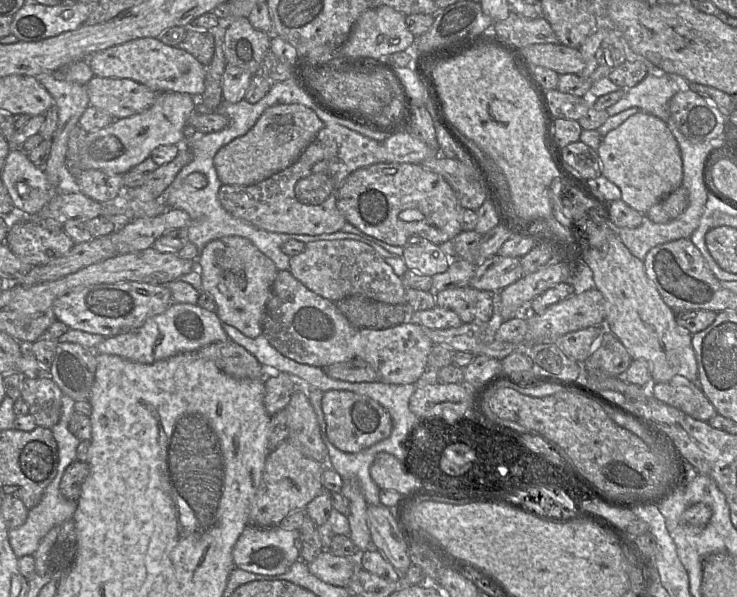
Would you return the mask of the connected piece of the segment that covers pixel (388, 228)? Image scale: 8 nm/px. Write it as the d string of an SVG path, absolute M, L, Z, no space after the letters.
M382 162L351 173L337 192L336 206L347 222L363 233L392 246L405 247L412 236L422 237L435 245L452 241L461 231L461 207L449 183L420 164Z

